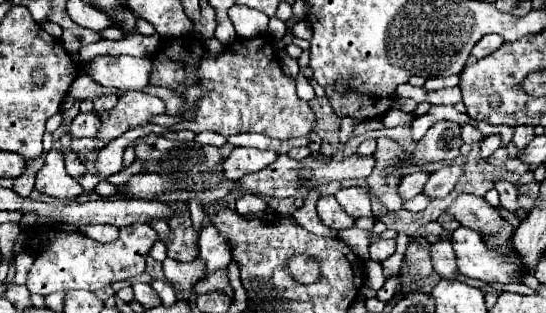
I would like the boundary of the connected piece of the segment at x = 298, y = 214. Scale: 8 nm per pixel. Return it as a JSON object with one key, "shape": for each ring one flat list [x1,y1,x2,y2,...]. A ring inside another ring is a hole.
{"shape":[[315,189,309,191,309,195,307,195,307,199,305,199,305,205,293,213,295,221,297,221,301,227,305,227,307,231,311,231,311,233,327,235,327,237,337,237,337,233,331,231,331,229,327,229,327,227,321,223,321,219,317,217,317,211,315,211,317,199,319,199,319,193,317,193]]}

